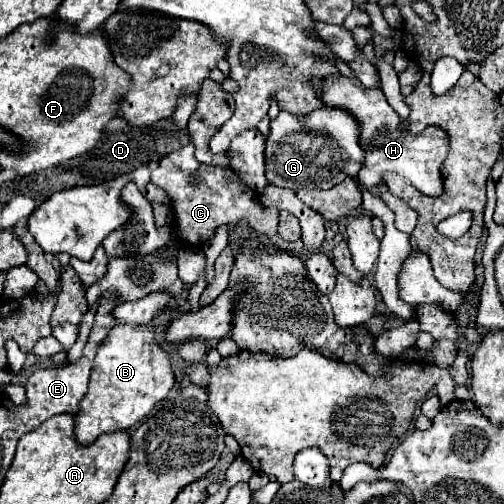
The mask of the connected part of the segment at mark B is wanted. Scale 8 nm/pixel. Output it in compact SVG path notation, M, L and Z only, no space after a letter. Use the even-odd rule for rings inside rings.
M113 326L93 360L87 394L75 414L75 440L89 446L105 432L129 430L167 396L173 384L171 358L155 342L151 326Z

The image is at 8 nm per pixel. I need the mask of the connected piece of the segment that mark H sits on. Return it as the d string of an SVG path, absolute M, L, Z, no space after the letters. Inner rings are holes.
M331 74L321 80L319 100L327 106L351 110L351 114L357 116L357 122L361 124L361 146L367 156L363 168L359 170L359 182L367 188L381 184L383 172L397 172L409 178L411 184L427 196L439 196L443 192L443 178L439 174L439 166L443 164L443 158L447 158L447 134L443 130L429 126L417 136L407 134L398 126L401 120L387 104L380 88L365 88L357 78L347 78L341 74Z

